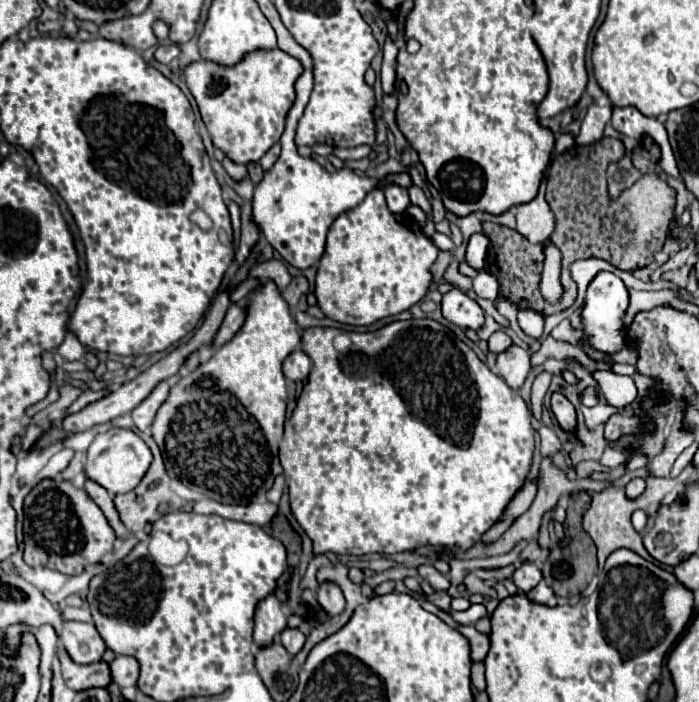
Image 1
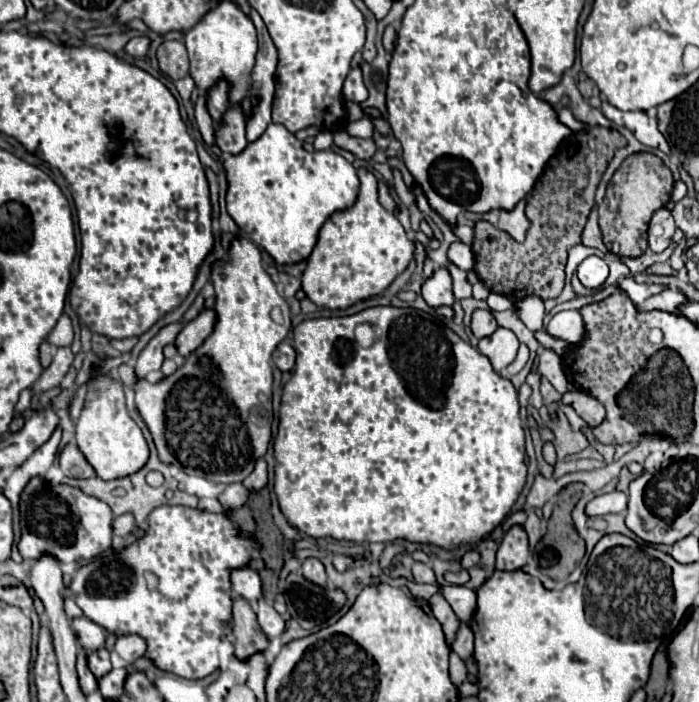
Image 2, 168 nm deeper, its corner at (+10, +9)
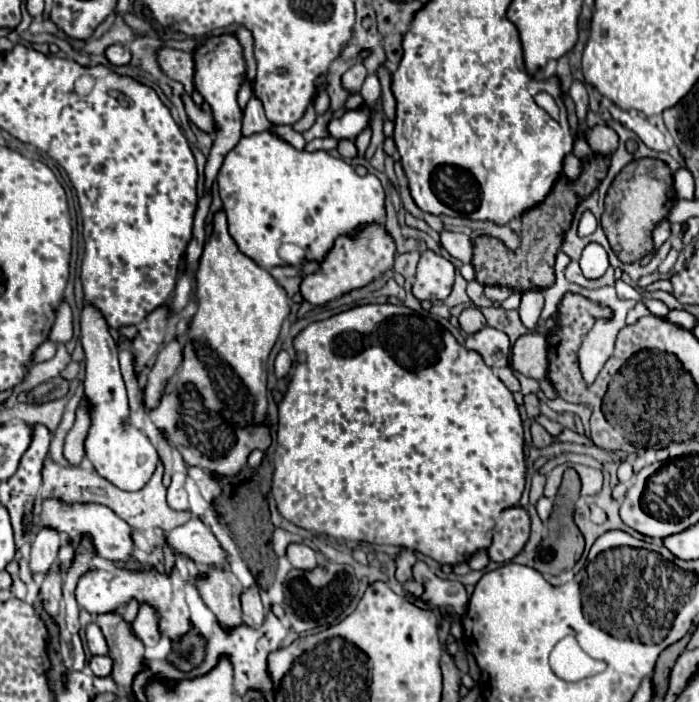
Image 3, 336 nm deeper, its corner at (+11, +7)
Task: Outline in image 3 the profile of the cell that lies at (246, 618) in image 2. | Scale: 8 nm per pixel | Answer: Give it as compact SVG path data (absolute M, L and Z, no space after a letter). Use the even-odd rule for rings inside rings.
M207 568L205 580L197 580L195 588L225 628L243 624L239 600L243 586L229 568Z

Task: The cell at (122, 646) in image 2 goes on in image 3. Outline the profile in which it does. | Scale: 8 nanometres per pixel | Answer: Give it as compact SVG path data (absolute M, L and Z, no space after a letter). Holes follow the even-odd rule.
M149 604L139 606L139 614L133 620L133 630L145 646L155 646L159 642L161 632L159 632L159 624L157 624L157 612L153 612L153 608L149 608Z

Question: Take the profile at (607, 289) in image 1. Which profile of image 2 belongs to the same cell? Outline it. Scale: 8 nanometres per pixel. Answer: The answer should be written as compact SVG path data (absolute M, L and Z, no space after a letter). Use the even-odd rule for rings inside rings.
M588 256L578 266L578 278L586 288L600 288L608 278L608 264L598 256Z

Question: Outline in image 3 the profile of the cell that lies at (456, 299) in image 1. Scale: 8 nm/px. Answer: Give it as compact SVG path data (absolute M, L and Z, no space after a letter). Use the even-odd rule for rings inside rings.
M425 250L421 252L417 276L413 282L413 296L417 300L445 300L453 286L453 264L443 256Z

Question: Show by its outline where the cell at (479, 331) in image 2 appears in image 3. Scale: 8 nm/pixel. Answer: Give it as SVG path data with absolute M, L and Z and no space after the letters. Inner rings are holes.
M465 308L459 314L459 326L465 334L475 334L485 326L485 318L479 308Z

